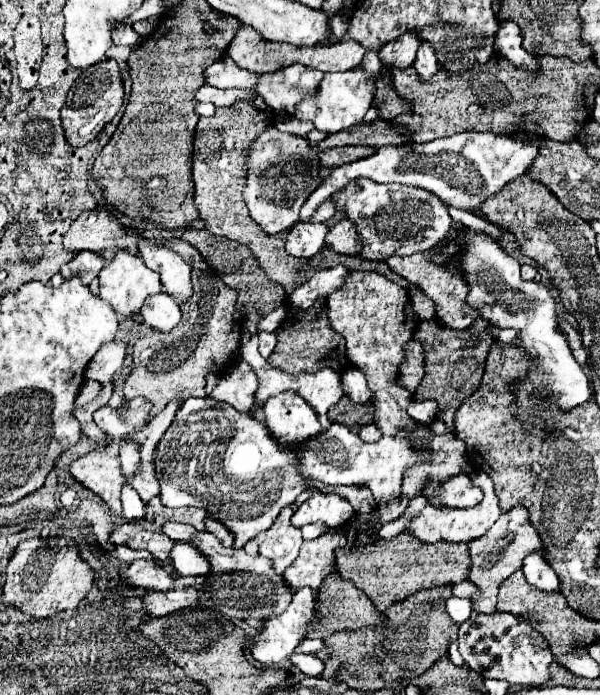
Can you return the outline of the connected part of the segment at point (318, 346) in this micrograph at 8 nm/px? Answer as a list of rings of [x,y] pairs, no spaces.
[[[322,299],[310,309],[300,309],[286,301],[286,319],[274,333],[278,337],[278,343],[274,353],[268,357],[268,363],[286,373],[312,373],[320,371],[322,367],[334,367],[338,371],[344,371],[346,367],[350,367],[350,361],[346,359],[344,339],[330,325],[326,301]]]

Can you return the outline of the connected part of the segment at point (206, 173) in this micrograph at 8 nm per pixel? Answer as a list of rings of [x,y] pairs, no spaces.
[[[236,103],[232,107],[216,109],[214,117],[202,117],[198,121],[196,135],[194,135],[194,155],[192,155],[192,177],[196,187],[194,205],[198,209],[200,221],[210,233],[224,235],[248,247],[258,259],[258,265],[266,273],[266,277],[284,287],[286,299],[288,299],[296,287],[304,285],[306,281],[312,279],[312,275],[324,271],[326,267],[324,265],[312,267],[310,265],[312,259],[296,259],[286,255],[284,251],[286,231],[270,235],[262,231],[258,223],[254,223],[248,215],[246,203],[242,199],[244,177],[246,177],[244,157],[246,157],[246,147],[250,147],[256,135],[262,133],[266,123],[268,123],[268,117],[248,103]]]

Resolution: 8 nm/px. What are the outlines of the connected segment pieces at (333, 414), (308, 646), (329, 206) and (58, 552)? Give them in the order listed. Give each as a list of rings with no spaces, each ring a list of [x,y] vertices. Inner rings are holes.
[[[346,395],[328,411],[328,419],[332,423],[342,423],[346,427],[354,427],[354,425],[366,425],[372,419],[372,405],[364,403],[358,405],[354,401],[350,401]]]
[[[305,639],[297,648],[299,653],[311,653],[314,654],[324,647],[325,644],[320,639]]]
[[[331,200],[324,203],[316,213],[308,219],[307,222],[319,223],[322,221],[327,221],[333,217],[336,212],[336,201]]]
[[[30,537],[22,541],[8,567],[4,583],[4,603],[20,607],[24,613],[42,619],[56,611],[74,609],[92,589],[96,571],[80,557],[78,545],[66,537]]]

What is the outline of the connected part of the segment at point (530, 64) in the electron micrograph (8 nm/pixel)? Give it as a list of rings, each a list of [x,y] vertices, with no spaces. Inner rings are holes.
[[[500,21],[498,31],[496,31],[496,43],[494,49],[504,55],[506,59],[510,59],[514,65],[526,67],[526,69],[534,69],[534,59],[530,57],[530,53],[522,47],[522,35],[520,35],[520,27],[514,25],[514,21]]]

